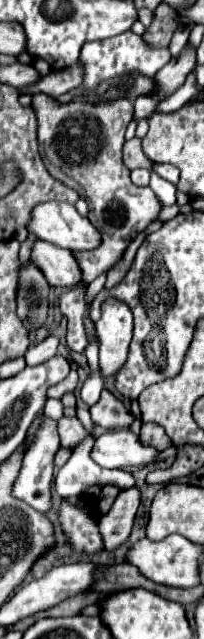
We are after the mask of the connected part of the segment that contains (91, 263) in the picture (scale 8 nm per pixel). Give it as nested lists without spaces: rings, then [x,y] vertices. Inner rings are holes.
[[[37,94],[33,96],[33,110],[39,122],[39,152],[47,170],[89,202],[87,218],[103,236],[99,248],[73,254],[79,258],[79,270],[83,272],[85,284],[91,284],[101,272],[113,268],[121,260],[129,242],[155,222],[161,212],[161,204],[153,190],[137,188],[129,180],[129,168],[121,158],[125,130],[133,120],[133,102],[115,100],[99,106],[89,102],[59,104],[45,94]]]

